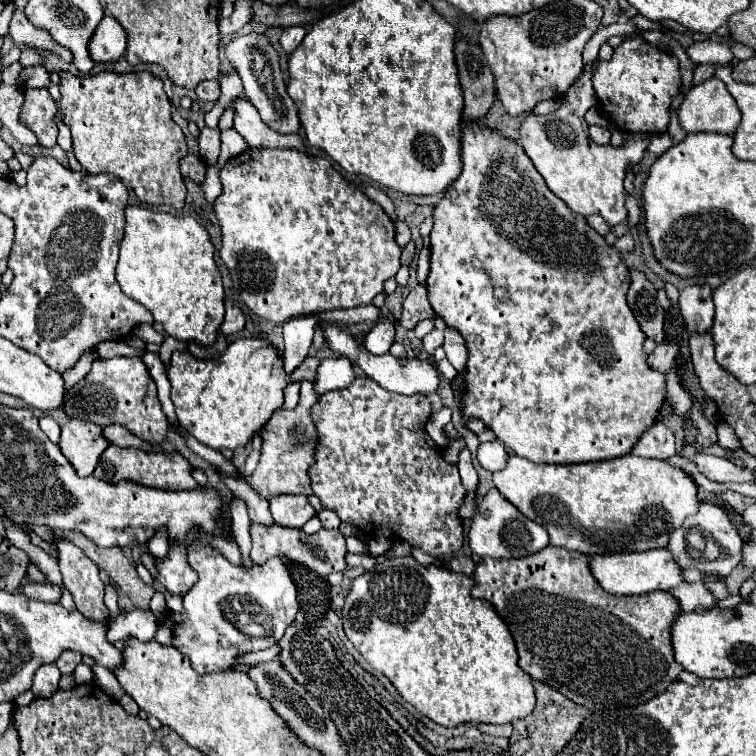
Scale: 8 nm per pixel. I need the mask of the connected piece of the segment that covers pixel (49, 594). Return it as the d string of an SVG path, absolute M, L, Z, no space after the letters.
M28 583L20 589L20 593L24 593L24 597L32 601L44 601L44 603L58 603L60 599L60 587L54 583L46 583L46 585Z

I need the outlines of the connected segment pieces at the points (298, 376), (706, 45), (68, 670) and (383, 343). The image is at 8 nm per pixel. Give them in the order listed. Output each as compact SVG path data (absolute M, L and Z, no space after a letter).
M306 357L306 359L298 365L298 369L294 369L294 373L290 375L290 381L304 381L304 379L314 381L314 375L316 375L318 365L320 365L318 359L314 359L314 357Z
M698 41L686 47L686 55L695 64L725 65L734 59L730 47L726 43L714 43L714 41Z
M64 651L56 661L62 675L72 675L78 663L82 663L82 653L76 653L76 651Z
M386 315L366 335L366 349L374 355L388 353L390 345L394 343L394 337L396 337L396 319L392 319L392 315Z

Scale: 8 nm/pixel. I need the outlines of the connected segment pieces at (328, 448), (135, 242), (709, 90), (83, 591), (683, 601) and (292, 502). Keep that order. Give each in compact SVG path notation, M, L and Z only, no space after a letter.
M368 375L356 377L346 389L324 393L318 403L312 405L318 441L314 447L314 463L308 467L312 493L322 501L324 509L336 511L342 521L352 523L368 539L380 535L394 541L402 539L434 557L454 555L462 549L464 525L458 511L464 503L466 489L458 467L444 461L444 449L430 441L424 429L432 413L434 407L425 396L404 396L380 389Z
M126 207L126 229L120 241L120 259L116 265L116 281L124 295L144 305L156 323L178 341L198 343L202 347L212 345L224 319L224 287L220 271L214 263L214 247L208 231L194 217L174 217L170 213L156 213L144 207Z
M710 77L688 91L678 109L678 117L688 133L716 131L734 135L742 115L726 85L720 79Z
M60 541L56 547L58 565L66 587L74 595L76 609L92 621L104 621L108 609L104 605L104 581L98 567L70 541Z
M682 583L680 587L670 591L678 601L682 611L690 613L696 607L704 607L704 609L712 609L718 607L718 599L706 589L704 583Z
M276 495L270 499L270 513L282 527L302 527L316 511L304 495Z

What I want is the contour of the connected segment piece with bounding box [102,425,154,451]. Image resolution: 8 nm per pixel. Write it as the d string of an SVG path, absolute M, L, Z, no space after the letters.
M108 425L108 427L102 427L102 429L104 429L104 435L108 437L108 441L112 441L118 447L138 447L138 449L146 449L146 451L154 449L150 443L146 443L146 441L138 439L136 435L128 433L120 425Z

